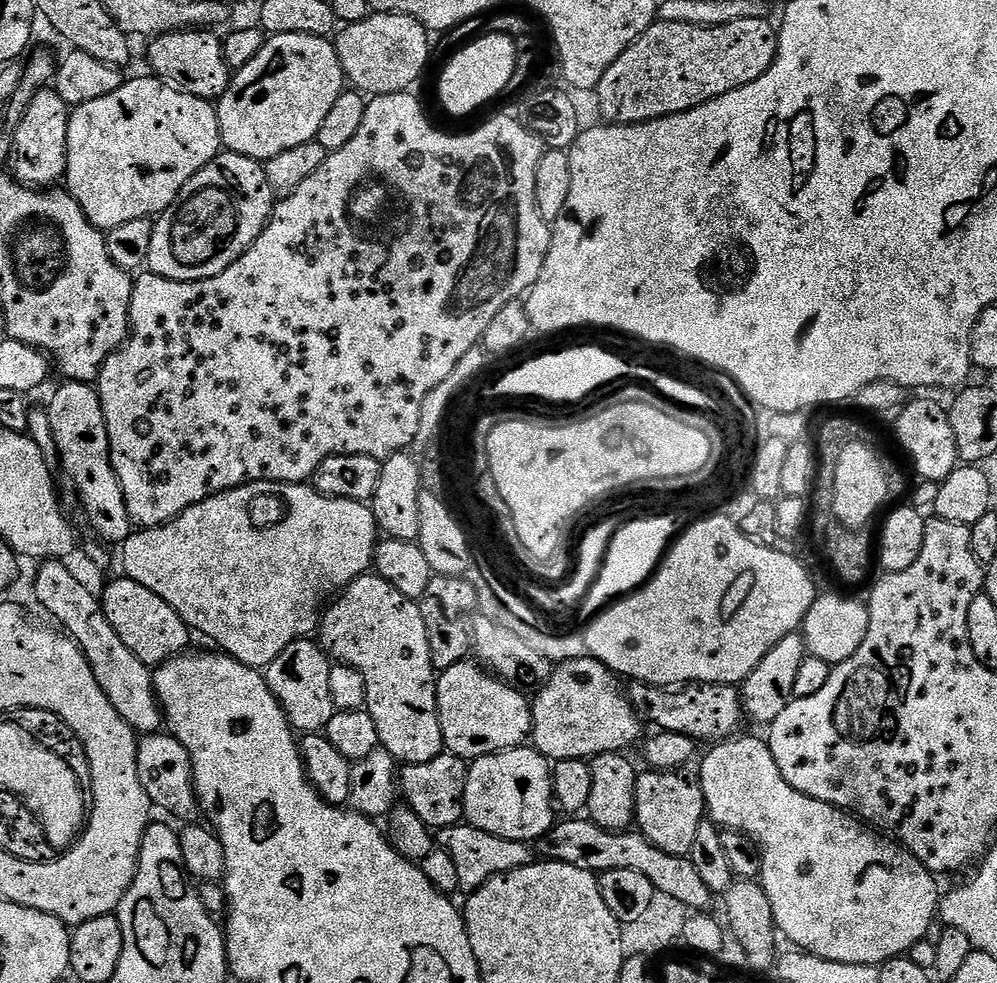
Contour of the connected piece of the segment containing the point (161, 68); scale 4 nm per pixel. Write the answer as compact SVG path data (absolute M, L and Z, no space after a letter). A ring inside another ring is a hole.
M212 30L168 32L155 37L148 48L148 64L159 79L209 102L219 101L230 83L230 69L224 57L221 37Z

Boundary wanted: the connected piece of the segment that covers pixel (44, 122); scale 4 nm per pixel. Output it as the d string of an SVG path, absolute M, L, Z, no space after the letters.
M55 87L43 88L34 94L34 102L10 137L12 155L11 175L29 188L47 189L55 180L63 181L68 170L68 118L70 106L62 102Z

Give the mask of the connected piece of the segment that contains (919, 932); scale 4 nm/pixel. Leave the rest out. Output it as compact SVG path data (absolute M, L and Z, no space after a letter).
M744 736L739 738L729 738L723 742L717 743L708 752L708 757L700 764L700 773L698 779L700 789L704 795L707 815L713 824L724 830L742 832L744 835L755 840L760 849L760 875L759 883L764 885L766 898L770 898L772 907L772 918L778 929L779 935L788 940L793 940L797 949L805 953L812 953L820 956L822 959L833 960L838 963L852 964L871 964L875 966L882 965L887 960L894 960L898 956L911 953L911 948L927 934L932 928L932 920L937 919L938 909L940 907L941 889L936 889L937 877L929 872L928 867L912 855L907 848L899 843L893 842L888 838L881 838L875 831L865 830L861 821L856 818L849 818L841 809L835 808L833 804L818 802L790 786L786 778L778 770L778 762L774 762L772 752L763 739L756 736Z

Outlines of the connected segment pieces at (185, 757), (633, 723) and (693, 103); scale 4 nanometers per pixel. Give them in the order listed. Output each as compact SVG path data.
M167 731L150 732L141 735L136 741L136 753L138 754L138 778L142 781L142 790L150 798L153 809L169 812L172 816L177 816L184 822L192 822L198 816L198 805L196 802L196 789L192 786L192 756L178 742L178 738Z
M572 656L565 664L557 663L552 675L544 681L540 692L531 701L532 735L531 743L536 751L547 756L549 761L583 760L601 756L607 752L624 752L640 736L642 721L633 710L627 695L622 691L621 681L602 662L590 656Z
M746 18L730 21L726 25L700 27L682 22L661 20L637 38L602 74L602 82L594 89L594 96L600 99L600 112L608 124L644 124L647 120L661 120L679 112L702 106L727 92L738 90L766 74L778 50L778 28L768 18Z

